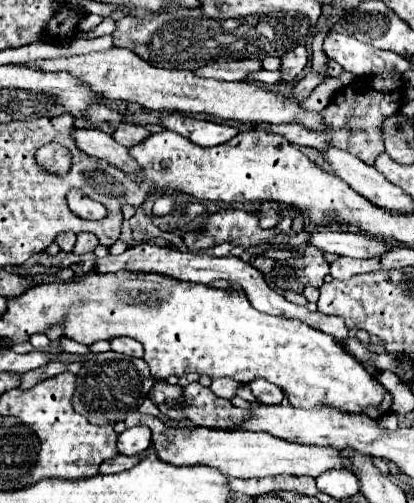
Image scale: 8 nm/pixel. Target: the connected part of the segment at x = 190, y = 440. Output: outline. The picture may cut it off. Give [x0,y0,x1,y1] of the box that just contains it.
[142,416,346,478]

